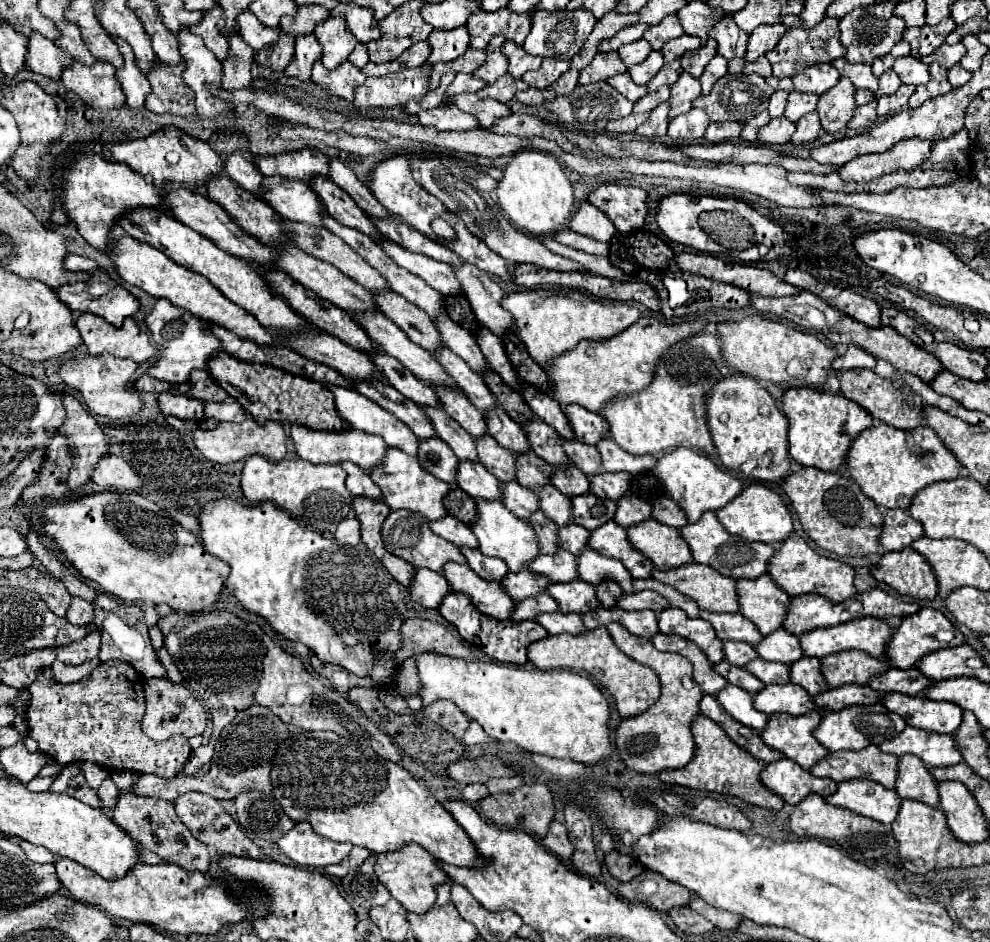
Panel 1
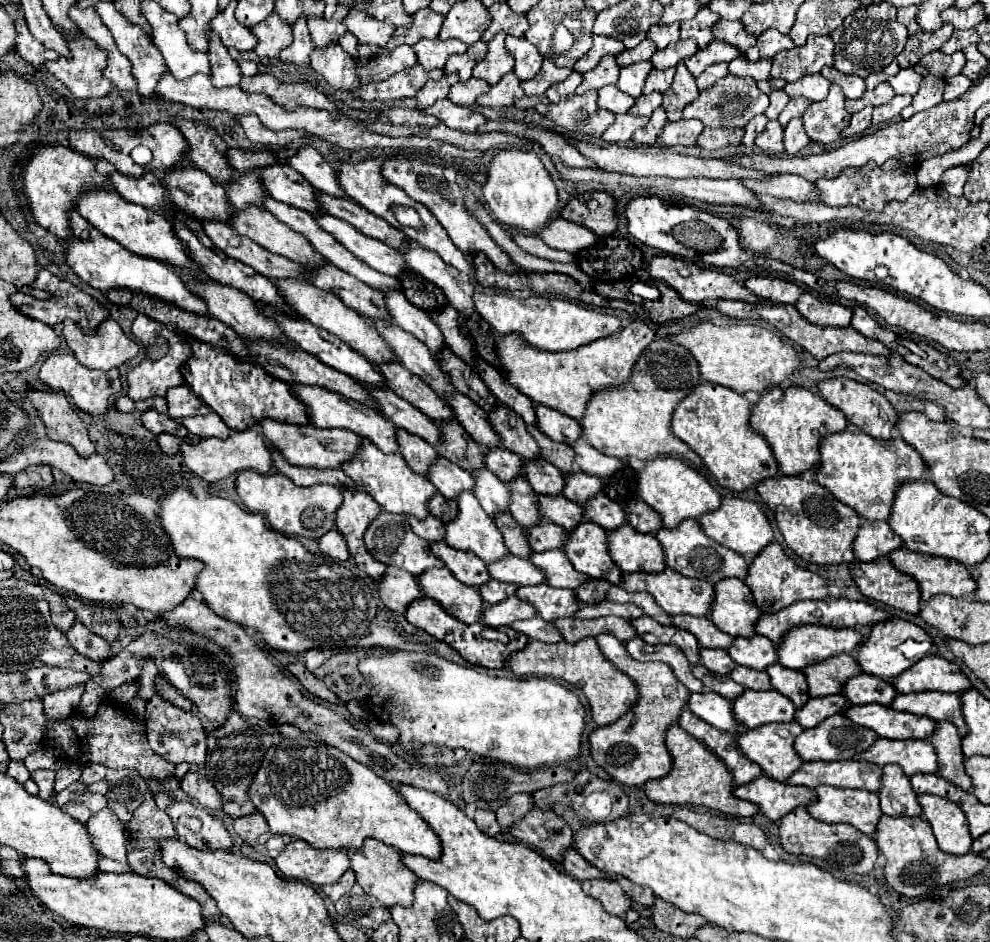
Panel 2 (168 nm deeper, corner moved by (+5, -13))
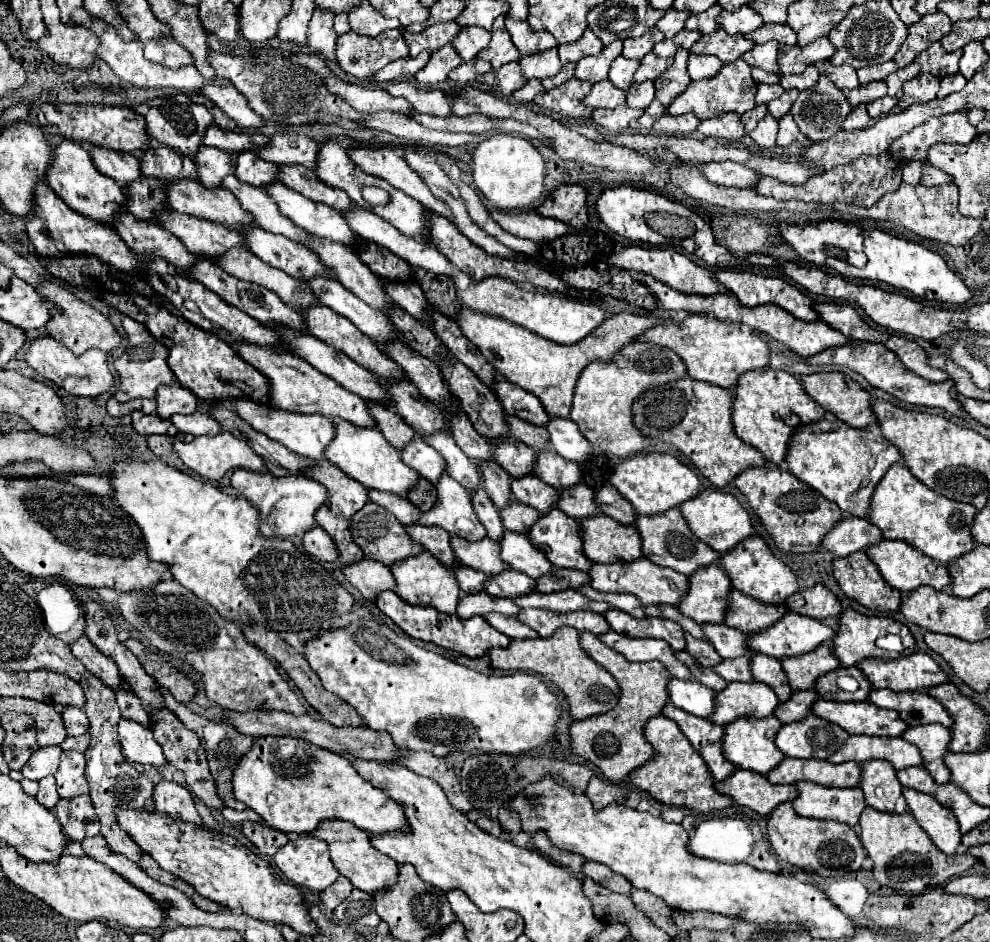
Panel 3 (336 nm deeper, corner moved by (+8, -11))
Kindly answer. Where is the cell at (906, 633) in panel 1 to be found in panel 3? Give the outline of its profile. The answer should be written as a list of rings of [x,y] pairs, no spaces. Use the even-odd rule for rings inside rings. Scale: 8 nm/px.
[[[842,610],[840,612],[838,630],[832,638],[832,644],[834,644],[832,652],[842,662],[842,666],[856,666],[864,658],[884,658],[884,660],[888,660],[888,658],[900,658],[904,654],[908,656],[908,654],[914,652],[914,638],[912,638],[910,630],[904,624],[900,624],[892,618],[884,618],[884,616],[864,616],[864,614],[858,614],[854,610]],[[886,634],[896,634],[896,636],[902,638],[902,644],[904,644],[902,654],[890,654],[890,652],[886,652],[886,650],[882,650],[874,644],[878,636],[886,636]]]

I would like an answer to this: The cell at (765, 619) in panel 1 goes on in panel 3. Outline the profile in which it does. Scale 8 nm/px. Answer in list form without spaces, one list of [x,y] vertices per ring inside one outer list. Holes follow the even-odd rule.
[[[718,564],[700,568],[688,576],[688,592],[678,608],[698,624],[722,624],[728,606],[724,594],[728,594],[730,588],[730,580]]]

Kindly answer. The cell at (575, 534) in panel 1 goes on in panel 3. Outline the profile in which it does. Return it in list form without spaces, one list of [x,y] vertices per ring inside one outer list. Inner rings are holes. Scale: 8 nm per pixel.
[[[516,500],[498,512],[500,512],[504,528],[512,532],[526,532],[540,518],[538,510],[534,510],[532,506],[524,506]]]

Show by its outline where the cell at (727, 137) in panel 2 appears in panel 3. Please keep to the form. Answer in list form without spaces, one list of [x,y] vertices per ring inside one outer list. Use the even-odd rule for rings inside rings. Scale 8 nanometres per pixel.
[[[728,112],[728,114],[722,114],[718,118],[700,122],[698,132],[702,136],[720,138],[720,140],[738,140],[746,134],[744,126],[740,122],[740,114],[736,114],[736,112]]]

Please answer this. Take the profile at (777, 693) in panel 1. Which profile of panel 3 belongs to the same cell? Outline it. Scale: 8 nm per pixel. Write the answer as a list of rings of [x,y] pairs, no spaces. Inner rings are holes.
[[[730,682],[720,694],[716,694],[716,710],[712,722],[726,726],[738,718],[766,718],[772,716],[778,706],[778,698],[762,682]]]

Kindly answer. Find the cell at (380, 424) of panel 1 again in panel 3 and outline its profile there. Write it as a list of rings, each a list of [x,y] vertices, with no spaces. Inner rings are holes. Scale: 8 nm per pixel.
[[[232,346],[232,348],[238,350],[238,354],[248,364],[260,370],[268,378],[268,382],[272,382],[272,404],[274,406],[282,410],[290,410],[290,412],[302,412],[302,414],[320,412],[328,418],[340,416],[352,422],[354,426],[374,426],[374,420],[368,414],[368,406],[360,396],[352,394],[350,390],[344,390],[338,382],[318,372],[314,366],[310,366],[302,358],[296,358],[290,352],[282,352],[282,350],[264,350],[264,346],[262,348],[260,346]]]

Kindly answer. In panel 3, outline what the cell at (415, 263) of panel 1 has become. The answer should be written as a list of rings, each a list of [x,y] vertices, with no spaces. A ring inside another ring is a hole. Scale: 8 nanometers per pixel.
[[[272,182],[262,188],[264,192],[268,192],[268,196],[272,196],[278,210],[302,230],[320,238],[330,238],[344,246],[354,244],[356,232],[348,228],[346,220],[340,216],[338,210],[320,202],[312,202],[296,190],[284,186],[282,182]]]

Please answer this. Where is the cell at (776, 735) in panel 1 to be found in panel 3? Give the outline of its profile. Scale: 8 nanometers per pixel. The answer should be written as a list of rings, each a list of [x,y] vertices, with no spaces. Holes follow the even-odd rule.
[[[738,718],[736,722],[724,726],[722,752],[734,766],[740,766],[758,774],[768,774],[784,758],[784,754],[774,744],[774,736],[780,730],[780,726],[782,724],[778,718]]]

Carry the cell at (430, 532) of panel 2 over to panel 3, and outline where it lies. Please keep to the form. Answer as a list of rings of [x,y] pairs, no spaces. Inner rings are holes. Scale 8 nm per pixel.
[[[368,490],[368,498],[378,506],[384,506],[388,512],[392,512],[404,526],[418,522],[420,510],[416,510],[416,506],[412,506],[406,498],[400,498],[396,494],[384,494],[382,490]]]

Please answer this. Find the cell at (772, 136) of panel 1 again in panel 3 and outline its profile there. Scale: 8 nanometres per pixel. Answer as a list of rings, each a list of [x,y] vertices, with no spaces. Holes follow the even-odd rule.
[[[766,114],[758,122],[758,126],[750,132],[750,138],[762,148],[772,148],[772,146],[776,146],[776,126],[778,126],[778,122],[770,114]]]

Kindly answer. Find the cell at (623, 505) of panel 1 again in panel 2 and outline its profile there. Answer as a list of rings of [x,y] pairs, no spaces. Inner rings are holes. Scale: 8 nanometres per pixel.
[[[599,494],[587,502],[585,518],[603,526],[607,532],[617,530],[621,524],[627,522],[623,508],[617,502],[613,502],[611,498],[607,498],[605,494]]]

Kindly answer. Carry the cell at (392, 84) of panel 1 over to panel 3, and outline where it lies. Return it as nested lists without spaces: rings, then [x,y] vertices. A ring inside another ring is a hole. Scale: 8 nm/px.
[[[424,52],[424,54],[418,54],[416,58],[402,58],[402,60],[396,60],[388,66],[384,66],[380,72],[374,74],[374,80],[376,82],[394,82],[394,80],[406,80],[406,78],[412,78],[422,66],[426,66],[430,54]]]

